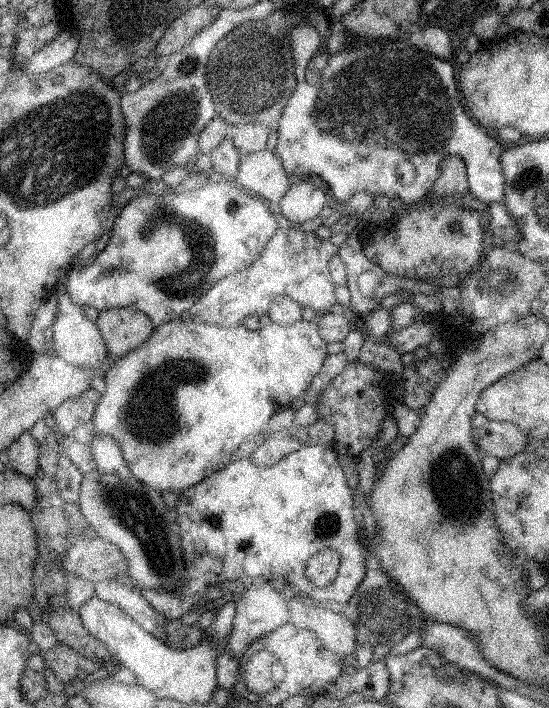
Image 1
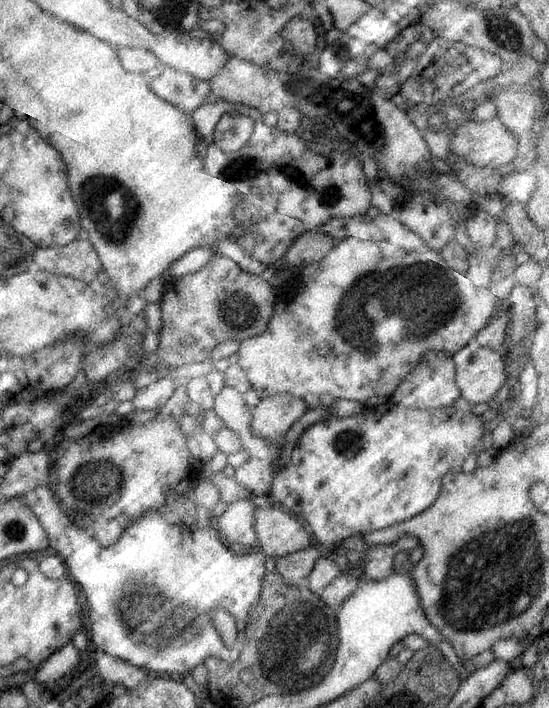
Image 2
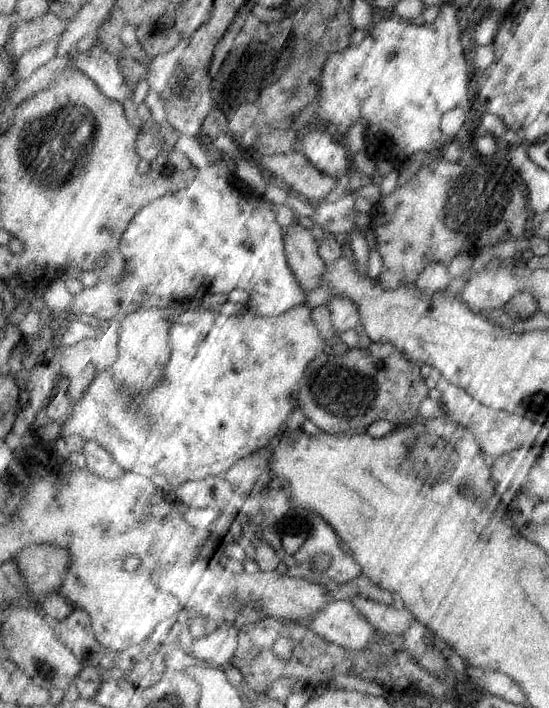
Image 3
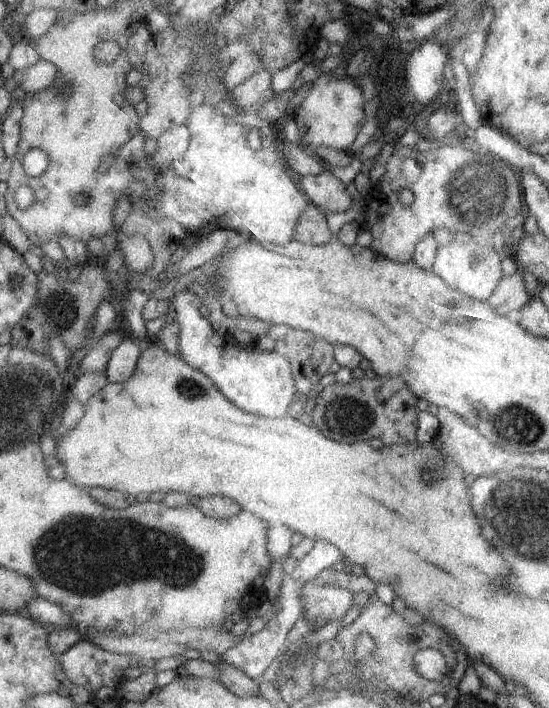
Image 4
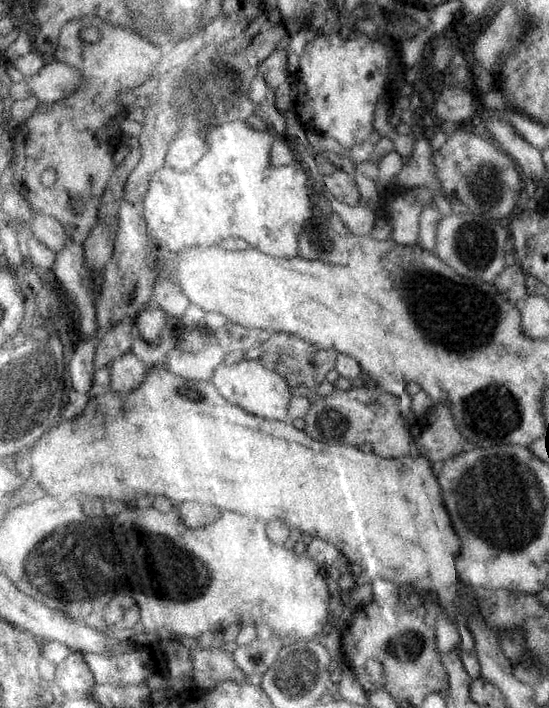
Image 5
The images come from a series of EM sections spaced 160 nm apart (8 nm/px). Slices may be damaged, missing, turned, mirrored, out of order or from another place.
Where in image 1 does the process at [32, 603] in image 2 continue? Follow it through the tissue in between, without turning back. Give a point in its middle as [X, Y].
[523, 81]

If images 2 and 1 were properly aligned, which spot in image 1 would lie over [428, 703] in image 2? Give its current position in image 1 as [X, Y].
[118, 17]

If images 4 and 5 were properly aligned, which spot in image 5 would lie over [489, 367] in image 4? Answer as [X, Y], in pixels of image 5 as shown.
[474, 348]

